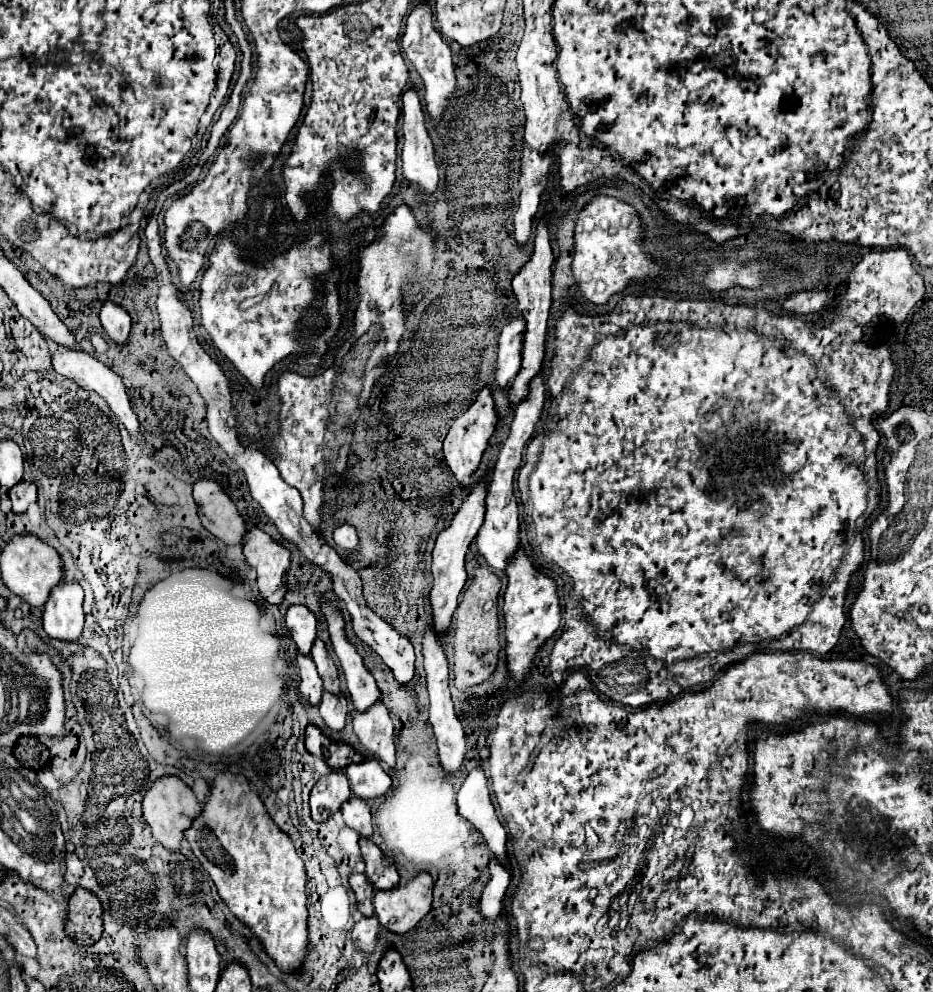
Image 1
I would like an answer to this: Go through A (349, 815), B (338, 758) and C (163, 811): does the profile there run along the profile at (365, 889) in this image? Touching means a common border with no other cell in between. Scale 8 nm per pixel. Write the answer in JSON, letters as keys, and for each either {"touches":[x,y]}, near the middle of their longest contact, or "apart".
{"A":"apart","B":"apart","C":"apart"}

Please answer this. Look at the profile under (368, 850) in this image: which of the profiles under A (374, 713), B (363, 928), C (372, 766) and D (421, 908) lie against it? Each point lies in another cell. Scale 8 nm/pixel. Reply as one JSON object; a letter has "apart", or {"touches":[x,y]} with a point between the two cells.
{"A":"apart","B":"apart","C":"apart","D":{"touches":[387,888]}}

